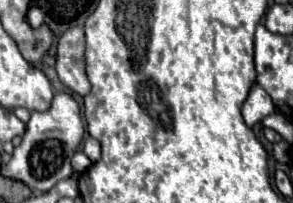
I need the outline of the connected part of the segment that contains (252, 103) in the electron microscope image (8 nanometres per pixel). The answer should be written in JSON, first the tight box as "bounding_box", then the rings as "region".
{"bounding_box":[242,84,274,126],"region":[[[254,84],[250,88],[248,98],[242,104],[242,116],[244,116],[246,124],[254,126],[256,122],[260,122],[262,118],[266,118],[272,112],[274,112],[274,104],[270,102],[270,96],[258,84]]]}

